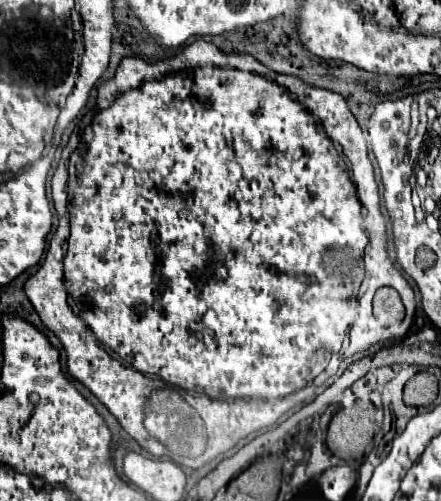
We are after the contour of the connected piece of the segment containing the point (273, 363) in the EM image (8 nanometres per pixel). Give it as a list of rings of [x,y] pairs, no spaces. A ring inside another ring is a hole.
[[[195,41],[191,45],[195,47],[187,49],[186,45],[172,58],[153,65],[137,57],[127,57],[121,61],[115,77],[99,87],[99,93],[121,95],[111,107],[99,111],[83,131],[83,167],[81,173],[77,171],[75,185],[69,185],[69,217],[69,161],[61,159],[57,165],[51,195],[59,225],[49,241],[47,257],[39,273],[27,279],[25,293],[43,325],[61,341],[71,377],[81,381],[151,455],[163,457],[163,445],[147,437],[143,429],[143,405],[149,395],[149,377],[143,373],[159,375],[181,389],[205,393],[199,397],[187,393],[187,401],[191,401],[195,411],[203,413],[203,421],[207,421],[207,453],[203,453],[199,461],[179,461],[181,467],[191,465],[191,469],[199,469],[213,457],[235,447],[239,439],[271,427],[281,417],[277,405],[269,401],[267,405],[261,401],[259,417],[259,401],[245,401],[245,397],[285,397],[311,383],[311,379],[327,367],[329,359],[341,353],[347,327],[353,321],[355,299],[365,319],[357,319],[353,327],[373,317],[371,301],[379,287],[389,285],[397,289],[405,305],[405,319],[399,327],[407,331],[415,315],[415,293],[403,273],[387,257],[383,245],[369,247],[363,279],[363,251],[368,245],[366,214],[367,221],[386,219],[391,223],[391,219],[385,203],[383,206],[385,187],[375,153],[367,153],[363,131],[345,99],[339,93],[309,87],[297,77],[275,75],[249,55],[227,57],[207,41]],[[265,77],[275,79],[289,93]],[[315,119],[319,119],[325,131],[319,129]],[[331,141],[339,145],[343,153],[337,153]],[[375,179],[380,180],[380,209],[385,219],[379,213]],[[67,291],[75,299],[79,317],[67,303]],[[91,331],[103,345],[117,353],[123,363],[135,369],[127,369],[119,359],[109,355],[99,341],[95,341]]]

